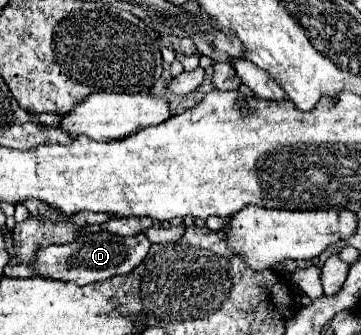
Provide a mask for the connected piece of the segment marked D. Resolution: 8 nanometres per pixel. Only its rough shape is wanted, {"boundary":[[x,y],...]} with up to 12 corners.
{"boundary":[[100,230],[42,248],[44,278],[86,286],[132,272],[144,234]]}

